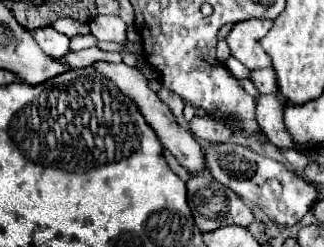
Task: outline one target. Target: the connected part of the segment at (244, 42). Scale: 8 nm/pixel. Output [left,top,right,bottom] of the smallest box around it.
[227,19,273,69]

